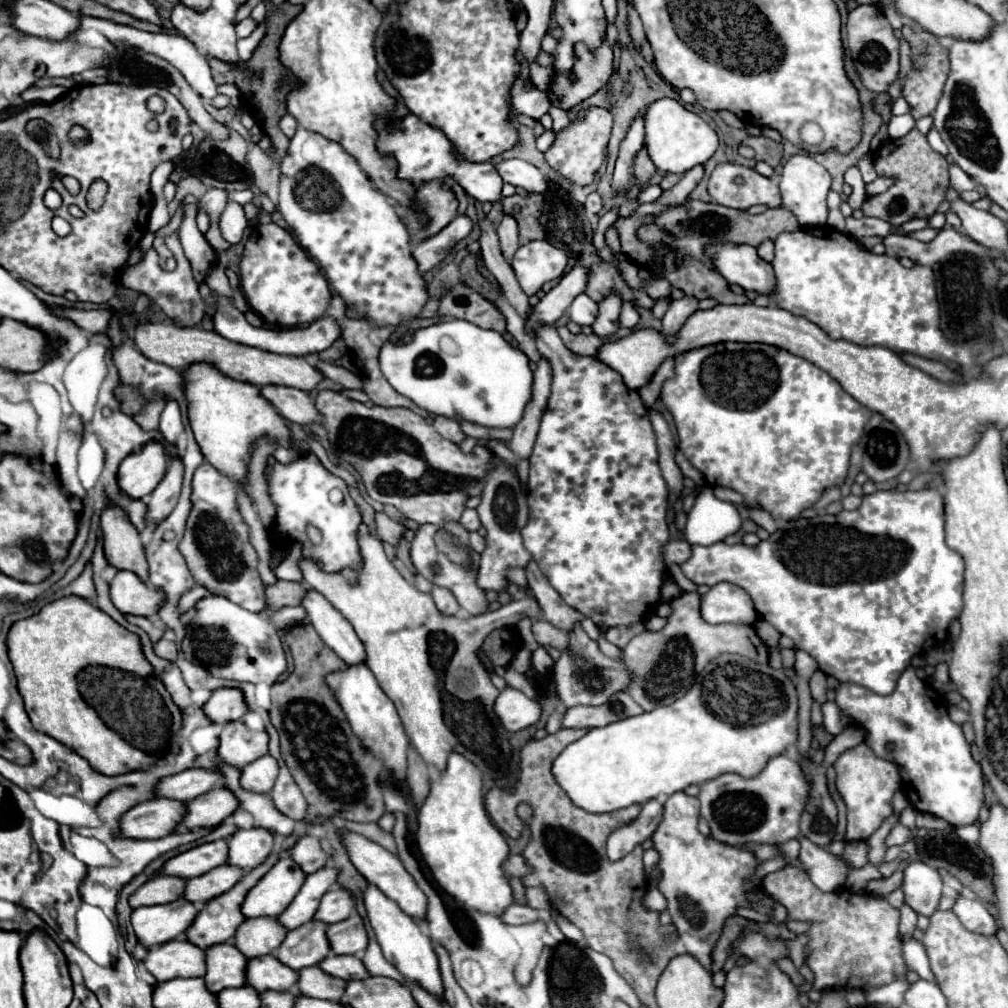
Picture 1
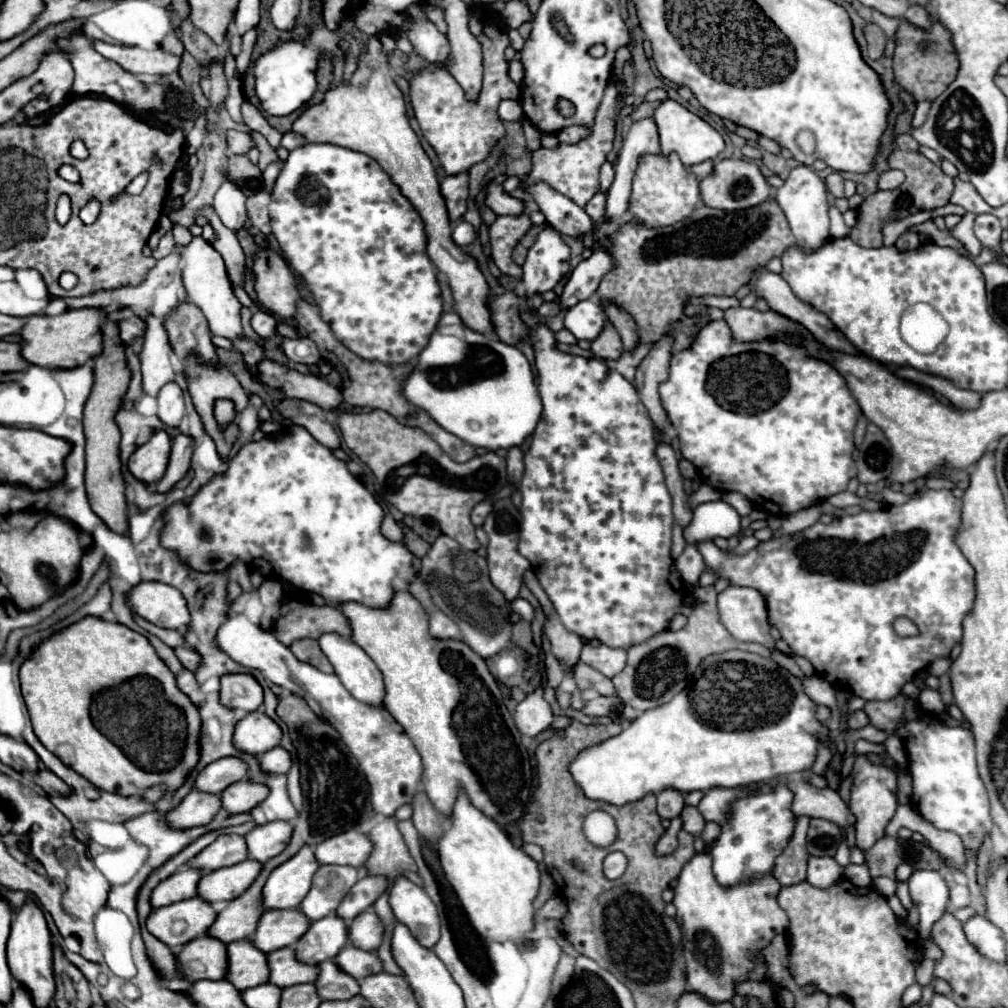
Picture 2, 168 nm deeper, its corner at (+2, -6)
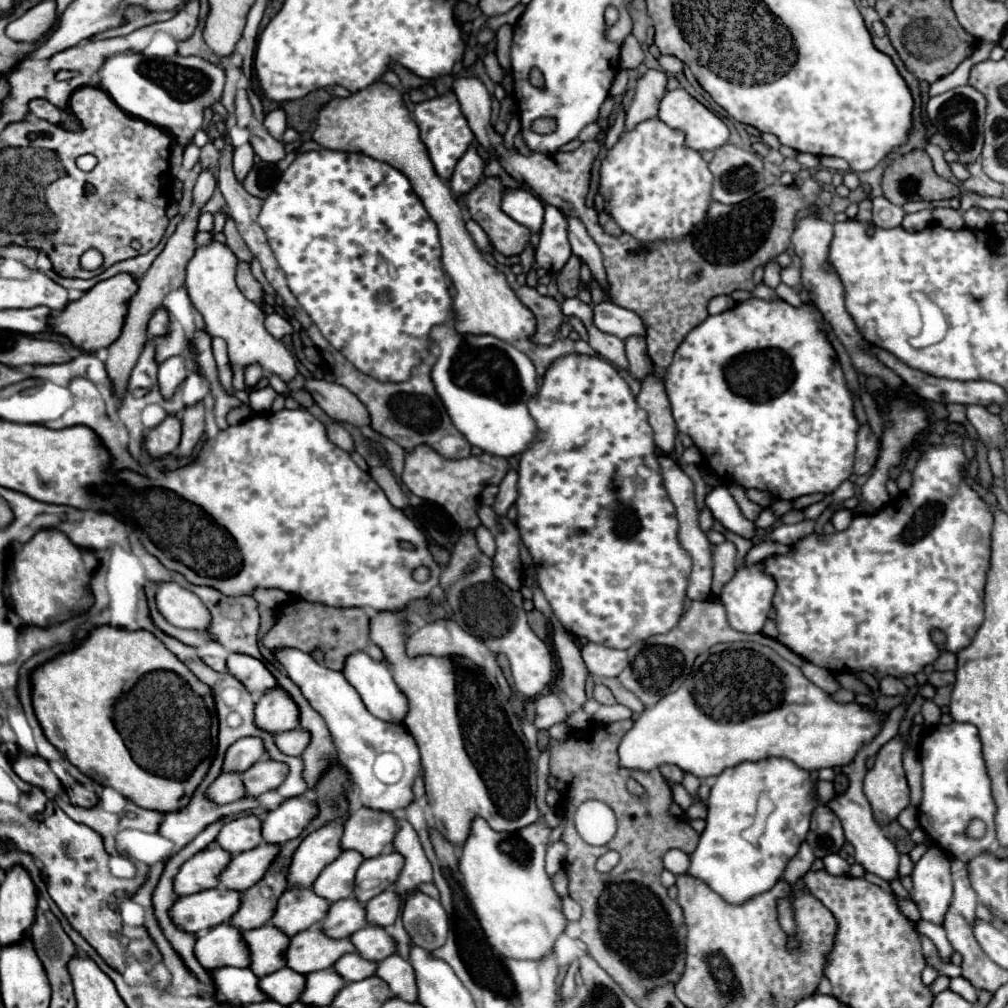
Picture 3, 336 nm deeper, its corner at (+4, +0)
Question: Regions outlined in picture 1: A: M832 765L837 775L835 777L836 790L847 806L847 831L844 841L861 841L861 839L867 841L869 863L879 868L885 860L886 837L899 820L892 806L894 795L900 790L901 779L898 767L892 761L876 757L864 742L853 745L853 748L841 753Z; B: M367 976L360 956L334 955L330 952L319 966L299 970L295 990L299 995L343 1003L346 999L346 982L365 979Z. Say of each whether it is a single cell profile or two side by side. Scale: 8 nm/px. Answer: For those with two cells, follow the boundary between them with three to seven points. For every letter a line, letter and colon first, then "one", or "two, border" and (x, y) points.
A: two, border (893, 814), (878, 827), (865, 840)
B: two, border (318, 967), (327, 974), (346, 981)

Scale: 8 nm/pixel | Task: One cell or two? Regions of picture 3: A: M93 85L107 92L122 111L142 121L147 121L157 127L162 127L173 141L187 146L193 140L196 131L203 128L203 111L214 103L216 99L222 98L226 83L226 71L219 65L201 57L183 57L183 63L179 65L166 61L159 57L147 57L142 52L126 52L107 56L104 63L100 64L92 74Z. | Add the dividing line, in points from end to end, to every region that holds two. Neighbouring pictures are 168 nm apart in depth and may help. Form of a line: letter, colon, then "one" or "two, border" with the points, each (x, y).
A: one

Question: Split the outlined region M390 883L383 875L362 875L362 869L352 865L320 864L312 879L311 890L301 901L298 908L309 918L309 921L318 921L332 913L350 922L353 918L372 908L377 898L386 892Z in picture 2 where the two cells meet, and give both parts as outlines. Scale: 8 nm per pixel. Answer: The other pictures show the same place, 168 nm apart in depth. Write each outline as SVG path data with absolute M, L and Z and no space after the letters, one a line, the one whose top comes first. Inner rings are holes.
M320 864L312 879L311 890L298 908L310 922L336 913L338 905L361 875L362 869L352 865Z
M368 873L361 875L361 878L338 905L337 916L350 922L366 909L372 908L377 898L388 890L389 885L387 876L368 875Z

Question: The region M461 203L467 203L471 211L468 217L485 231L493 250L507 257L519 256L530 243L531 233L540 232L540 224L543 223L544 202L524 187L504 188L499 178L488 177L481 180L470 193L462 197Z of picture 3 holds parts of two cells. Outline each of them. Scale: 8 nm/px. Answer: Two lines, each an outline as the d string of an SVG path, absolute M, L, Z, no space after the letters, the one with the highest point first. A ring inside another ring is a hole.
M488 177L481 180L480 184L477 184L470 193L462 197L461 203L467 203L469 211L468 217L472 218L479 224L479 227L485 231L487 238L489 238L490 244L492 244L493 250L497 250L504 256L519 256L524 251L524 247L530 243L531 231L525 225L517 223L504 213L501 209L501 199L504 187L500 184L499 178Z
M524 187L504 188L500 207L511 219L525 225L531 232L540 232L544 202L530 190Z

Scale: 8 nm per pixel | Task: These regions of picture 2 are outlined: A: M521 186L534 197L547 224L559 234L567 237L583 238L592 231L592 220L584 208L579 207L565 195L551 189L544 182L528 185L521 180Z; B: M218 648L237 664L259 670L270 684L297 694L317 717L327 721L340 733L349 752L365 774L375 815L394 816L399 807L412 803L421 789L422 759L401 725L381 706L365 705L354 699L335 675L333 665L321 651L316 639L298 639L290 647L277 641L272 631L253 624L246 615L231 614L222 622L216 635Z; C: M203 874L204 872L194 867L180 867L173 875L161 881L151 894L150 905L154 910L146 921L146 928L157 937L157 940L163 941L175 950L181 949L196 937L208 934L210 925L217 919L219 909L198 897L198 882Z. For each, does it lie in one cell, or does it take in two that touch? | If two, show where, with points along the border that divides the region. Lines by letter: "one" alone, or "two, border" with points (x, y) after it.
A: one
B: two, border (289, 647), (300, 660), (308, 662), (324, 672), (333, 673)
C: two, border (197, 897), (184, 898), (154, 908)

